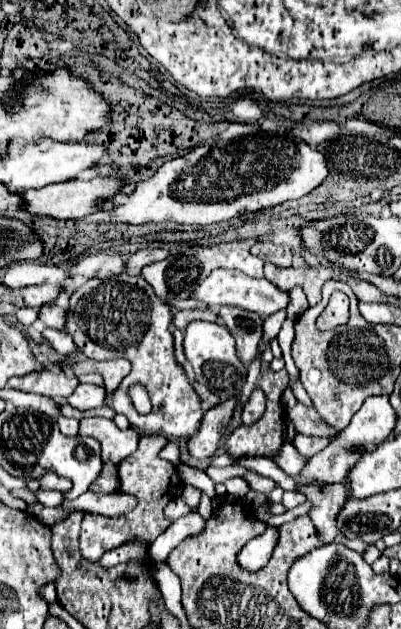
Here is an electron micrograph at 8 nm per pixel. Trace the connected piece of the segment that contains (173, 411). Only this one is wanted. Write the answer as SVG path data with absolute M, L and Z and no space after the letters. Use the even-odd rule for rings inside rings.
M120 274L112 276L110 280L92 278L84 288L74 292L74 296L70 298L66 330L88 358L130 360L132 370L128 378L124 378L120 388L106 398L106 404L110 408L114 408L118 414L124 414L130 424L144 434L160 434L186 440L198 432L204 412L184 368L174 360L174 338L168 330L170 326L172 312L168 304L164 304L154 294L148 282L140 276ZM136 382L140 382L148 390L152 402L152 412L146 416L136 414L128 398L128 388Z

